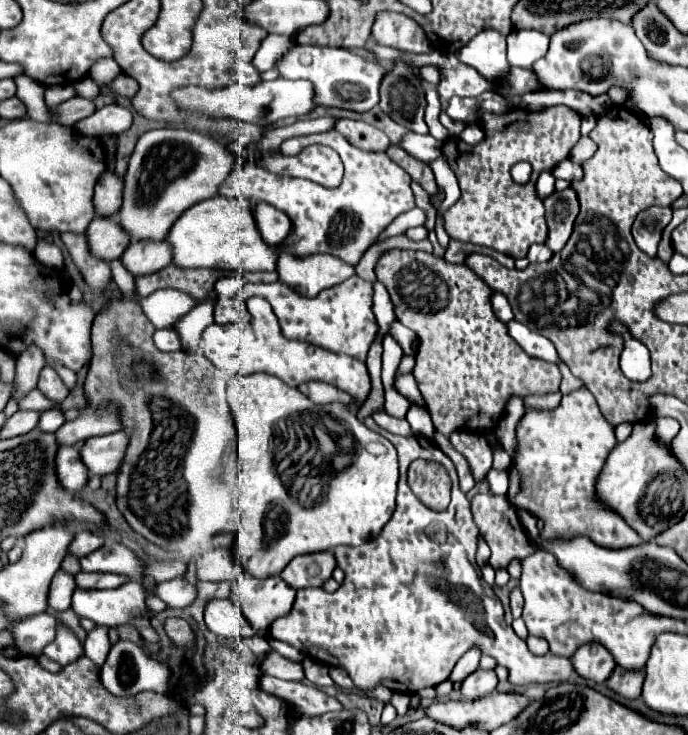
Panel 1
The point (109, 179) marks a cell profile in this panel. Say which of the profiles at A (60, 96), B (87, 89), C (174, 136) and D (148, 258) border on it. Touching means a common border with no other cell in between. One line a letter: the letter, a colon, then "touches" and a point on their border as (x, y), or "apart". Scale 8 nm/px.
A: apart
B: apart
C: touches (122, 196)
D: apart

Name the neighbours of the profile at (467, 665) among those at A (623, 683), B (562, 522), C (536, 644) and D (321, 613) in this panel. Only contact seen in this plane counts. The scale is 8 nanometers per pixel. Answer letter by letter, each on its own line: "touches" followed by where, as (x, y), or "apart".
A: apart
B: apart
C: apart
D: touches (462, 655)

